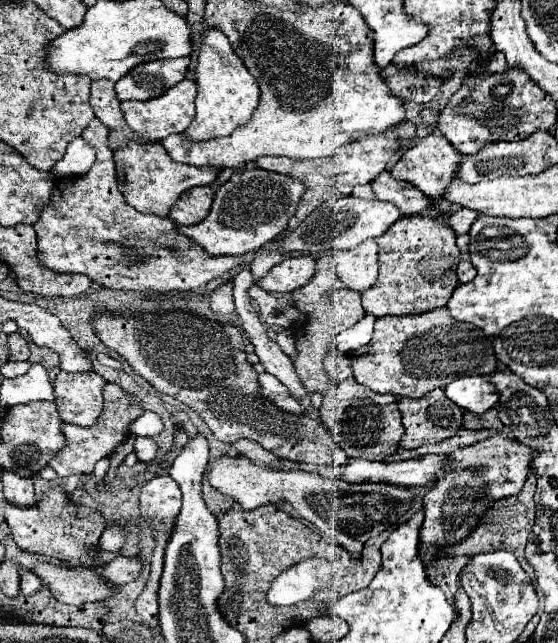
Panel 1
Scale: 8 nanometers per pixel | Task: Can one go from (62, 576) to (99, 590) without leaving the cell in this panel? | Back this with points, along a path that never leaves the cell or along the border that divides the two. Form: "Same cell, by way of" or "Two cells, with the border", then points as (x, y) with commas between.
Same cell, by way of (80, 589)

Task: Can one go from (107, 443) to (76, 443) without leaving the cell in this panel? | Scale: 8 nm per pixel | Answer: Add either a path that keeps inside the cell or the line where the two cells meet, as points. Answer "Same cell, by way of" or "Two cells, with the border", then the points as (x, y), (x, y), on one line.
Same cell, by way of (92, 444)

